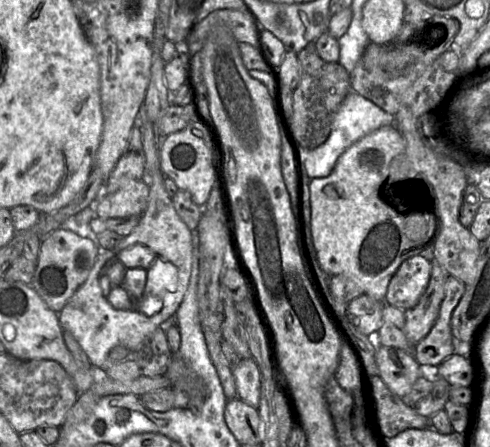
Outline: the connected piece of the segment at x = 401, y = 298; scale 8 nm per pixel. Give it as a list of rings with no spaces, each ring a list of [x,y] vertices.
[[[422,254],[405,259],[392,276],[385,303],[406,311],[414,307],[426,290],[431,275],[431,262]]]

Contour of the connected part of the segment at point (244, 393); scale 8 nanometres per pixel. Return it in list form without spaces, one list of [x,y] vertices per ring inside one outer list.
[[[252,357],[241,359],[232,370],[237,396],[257,408],[260,401],[260,371]]]

